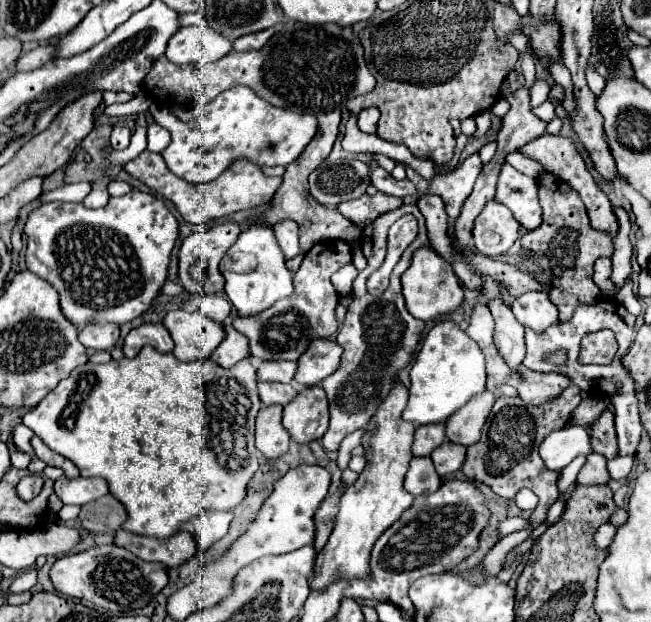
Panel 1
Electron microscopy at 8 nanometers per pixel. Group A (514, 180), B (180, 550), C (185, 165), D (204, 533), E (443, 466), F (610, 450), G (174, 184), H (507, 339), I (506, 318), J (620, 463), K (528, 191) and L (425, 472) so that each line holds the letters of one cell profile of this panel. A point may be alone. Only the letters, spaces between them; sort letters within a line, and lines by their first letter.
A K
B
C
D
E
F
G
H I
J
L

